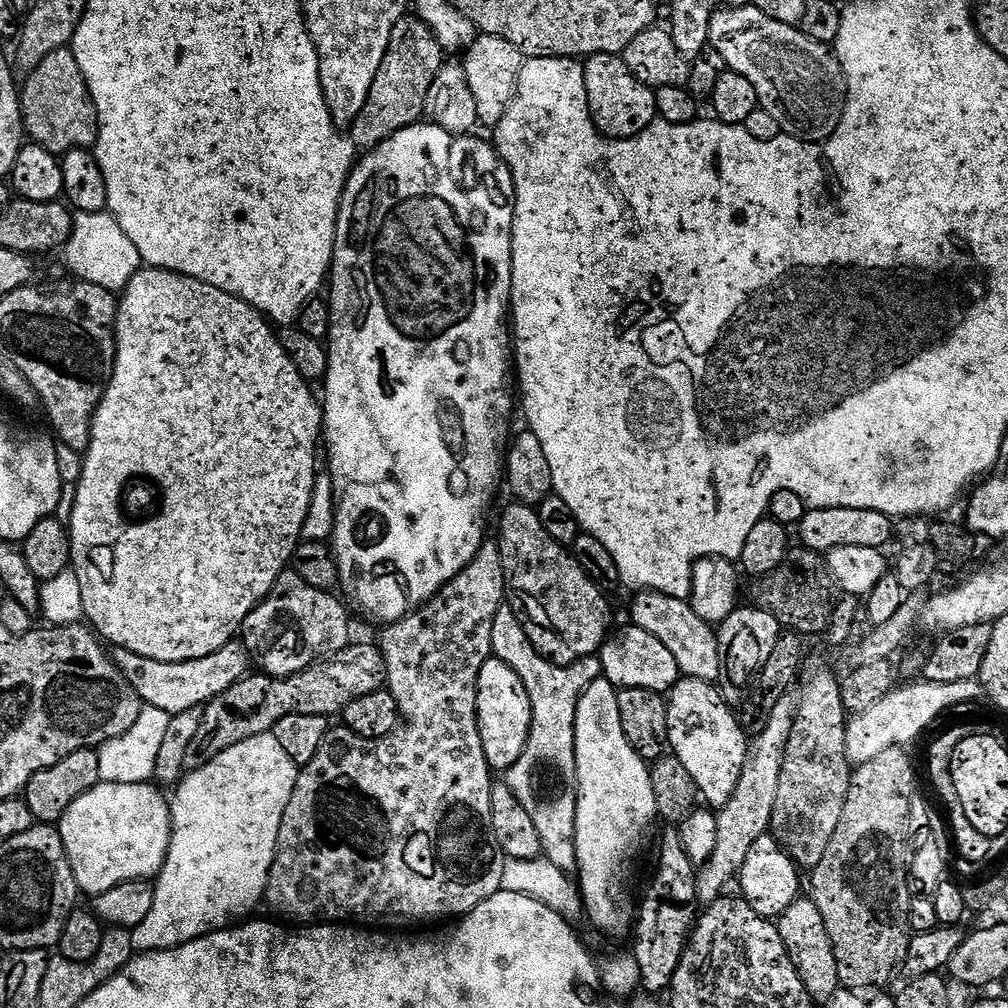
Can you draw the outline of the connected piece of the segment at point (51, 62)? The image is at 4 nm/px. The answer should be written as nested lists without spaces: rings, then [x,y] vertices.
[[[67,47],[59,49],[29,71],[26,78],[28,81],[25,84],[23,81],[20,88],[20,109],[31,143],[41,144],[47,152],[57,154],[79,148],[95,149],[100,136],[100,119],[74,54]]]

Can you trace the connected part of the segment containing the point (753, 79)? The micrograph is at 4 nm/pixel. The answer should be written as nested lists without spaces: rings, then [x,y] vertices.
[[[751,6],[717,11],[712,19],[709,38],[711,47],[716,48],[727,67],[742,74],[742,78],[747,78],[754,90],[758,90],[762,112],[780,127],[777,129],[783,135],[793,136],[804,144],[823,145],[834,134],[834,130],[838,130],[844,113],[838,110],[841,110],[842,94],[848,94],[848,86],[842,86],[842,82],[846,82],[844,71],[829,45],[811,40],[799,27],[778,22]]]

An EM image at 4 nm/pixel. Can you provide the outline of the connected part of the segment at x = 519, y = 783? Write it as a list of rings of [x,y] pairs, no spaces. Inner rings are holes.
[[[507,602],[504,603],[498,610],[498,614],[494,614],[492,656],[502,662],[512,660],[512,664],[520,664],[520,660],[524,660],[524,668],[519,670],[519,672],[524,672],[524,676],[528,676],[528,672],[532,672],[532,668],[536,668],[536,672],[540,672],[540,676],[548,676],[548,680],[552,680],[552,688],[540,688],[540,684],[532,684],[532,688],[536,688],[536,692],[532,692],[529,698],[536,700],[536,710],[532,713],[532,723],[536,726],[536,732],[530,730],[528,739],[532,744],[526,742],[524,749],[528,752],[528,756],[522,754],[522,758],[518,758],[517,764],[520,765],[520,768],[509,768],[506,772],[506,783],[516,784],[516,788],[520,788],[520,796],[528,796],[528,792],[524,792],[524,788],[528,788],[528,780],[532,780],[532,768],[548,768],[548,764],[560,764],[560,768],[568,768],[568,780],[576,780],[578,702],[581,694],[593,682],[601,679],[604,674],[599,655],[587,656],[567,666],[552,664],[548,660],[545,664],[540,664],[542,657],[536,653],[534,645],[528,648],[529,644],[531,642],[528,641],[526,630],[522,630],[514,610]],[[528,664],[532,664],[532,668],[528,668]],[[548,712],[552,712],[552,716],[548,716]],[[540,720],[552,720],[552,728],[548,728],[548,736],[544,736],[544,728],[540,728]]]

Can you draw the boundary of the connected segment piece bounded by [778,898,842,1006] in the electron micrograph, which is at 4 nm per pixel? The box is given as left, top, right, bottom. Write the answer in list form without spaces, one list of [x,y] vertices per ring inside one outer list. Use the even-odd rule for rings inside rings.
[[[799,898],[778,917],[778,927],[780,937],[788,951],[788,957],[792,960],[792,965],[796,967],[796,972],[800,976],[800,981],[804,991],[810,994],[810,998],[816,1001],[817,1005],[827,1005],[835,992],[840,991],[842,985],[838,978],[838,964],[834,962],[834,950],[830,946],[830,934],[826,934],[826,922],[822,922],[822,914],[818,914],[818,906],[810,898]]]

